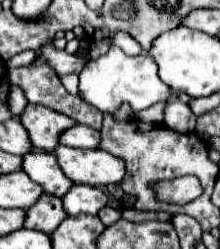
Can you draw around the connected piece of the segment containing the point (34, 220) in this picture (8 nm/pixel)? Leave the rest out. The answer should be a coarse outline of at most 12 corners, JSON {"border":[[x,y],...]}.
{"border":[[42,193],[24,227],[52,233],[66,213],[60,197]]}

